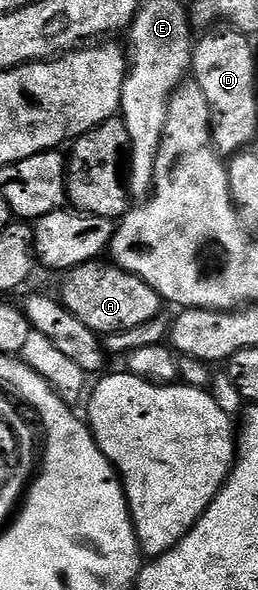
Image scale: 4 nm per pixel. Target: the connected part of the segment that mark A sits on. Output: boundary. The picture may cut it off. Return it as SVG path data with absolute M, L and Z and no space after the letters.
M94 261L72 267L60 279L61 303L68 311L75 313L75 317L79 317L79 321L83 321L87 329L102 337L135 329L135 325L144 325L163 311L161 295L155 293L155 289L151 289L147 281L127 273L109 261Z

